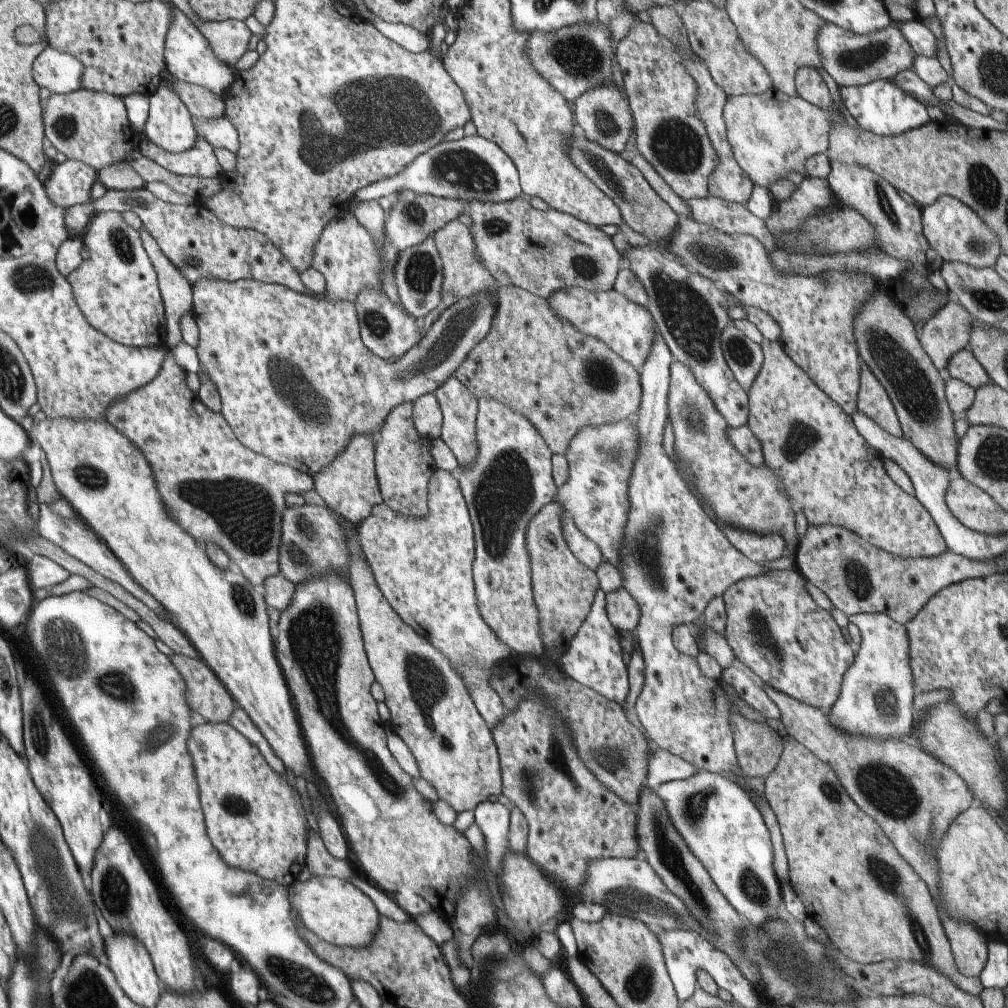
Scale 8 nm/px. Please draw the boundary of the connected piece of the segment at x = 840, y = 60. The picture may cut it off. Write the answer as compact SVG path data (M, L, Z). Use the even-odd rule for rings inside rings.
M825 23L815 36L821 67L833 78L839 87L852 87L877 80L890 80L903 70L911 70L915 52L909 48L907 40L899 32L897 24L890 23L867 36L853 34L839 26Z

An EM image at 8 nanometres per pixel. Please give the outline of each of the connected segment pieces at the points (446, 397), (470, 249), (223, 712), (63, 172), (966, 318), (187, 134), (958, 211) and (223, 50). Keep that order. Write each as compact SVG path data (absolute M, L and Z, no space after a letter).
M451 376L439 385L433 392L437 400L440 415L440 439L453 453L459 468L467 468L477 458L477 444L475 444L475 422L478 409L478 399L459 382Z
M458 219L447 222L441 226L431 236L433 244L437 248L439 260L441 260L441 296L446 293L453 294L457 298L469 298L475 294L489 294L494 297L497 287L493 284L494 278L487 272L485 266L481 266L477 254L475 254L475 244L471 238L471 232Z
M175 653L168 658L185 682L187 706L207 723L227 723L236 705L209 667L201 660Z
M67 159L55 163L49 178L42 182L47 198L59 206L69 208L89 201L89 189L96 181L93 168L79 160Z
M946 301L943 308L927 321L918 333L921 348L944 381L949 378L945 370L949 358L955 352L968 348L971 318L959 301Z
M166 71L159 86L148 95L148 112L143 134L167 152L185 152L195 144L193 118L179 96L169 90L167 80L173 78Z
M941 196L920 210L921 232L931 248L941 258L941 262L960 262L973 268L993 268L997 256L1001 254L999 238L985 226L985 222L963 202L953 196Z
M224 20L223 22L199 22L194 25L201 36L209 42L215 56L233 68L233 64L247 51L247 42L251 32L244 21Z

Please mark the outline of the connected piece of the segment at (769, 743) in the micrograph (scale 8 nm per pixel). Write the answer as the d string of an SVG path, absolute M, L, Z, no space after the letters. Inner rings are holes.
M735 710L729 714L729 728L741 772L755 779L766 777L781 756L782 737L764 722L749 722Z

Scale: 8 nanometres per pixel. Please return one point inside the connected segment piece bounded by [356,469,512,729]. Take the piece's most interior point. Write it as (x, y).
(423, 566)

